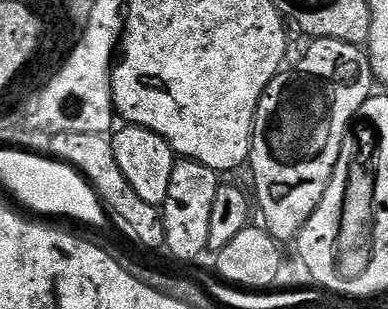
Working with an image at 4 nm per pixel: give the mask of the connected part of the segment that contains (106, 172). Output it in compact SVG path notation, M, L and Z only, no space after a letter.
M67 132L50 136L50 154L56 160L75 168L99 196L104 208L112 216L115 215L135 234L135 239L147 251L155 251L165 244L165 225L160 208L149 205L149 201L141 201L137 193L133 193L133 185L125 181L125 173L121 173L121 165L117 165L117 157L113 157L113 145L107 135L93 133Z

